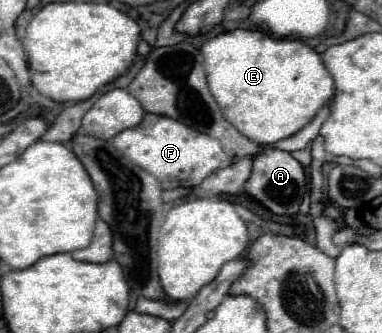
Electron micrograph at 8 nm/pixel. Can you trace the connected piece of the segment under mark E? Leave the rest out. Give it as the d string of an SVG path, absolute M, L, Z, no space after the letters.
M236 28L236 30L232 30L232 32L222 32L222 34L218 34L218 36L214 36L214 38L206 40L206 42L202 44L196 55L194 66L188 76L187 84L198 92L204 102L206 102L206 94L210 94L210 96L218 102L218 106L220 106L224 118L226 118L236 130L240 130L246 138L250 138L250 140L256 142L256 144L274 144L274 142L278 142L278 140L284 140L284 138L296 134L298 130L302 130L302 128L316 116L316 112L324 106L324 102L334 96L334 80L332 80L330 72L326 70L326 66L324 66L324 62L322 62L322 56L320 56L316 50L312 50L308 44L304 44L304 42L300 42L300 40L278 40L278 38L272 38L270 34L264 34L264 32L258 32L258 30L242 30L242 28Z

